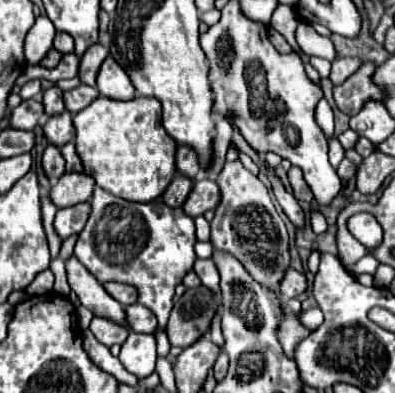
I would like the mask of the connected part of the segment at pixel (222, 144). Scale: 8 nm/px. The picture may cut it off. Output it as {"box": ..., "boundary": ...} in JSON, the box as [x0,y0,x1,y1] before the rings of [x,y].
{"box":[212,116,233,178],"boundary":[[[216,116],[215,120],[217,132],[216,136],[214,136],[214,140],[216,140],[216,168],[212,168],[212,178],[218,176],[218,172],[220,172],[222,164],[224,164],[224,154],[228,150],[233,134],[232,126],[225,118]]]}

